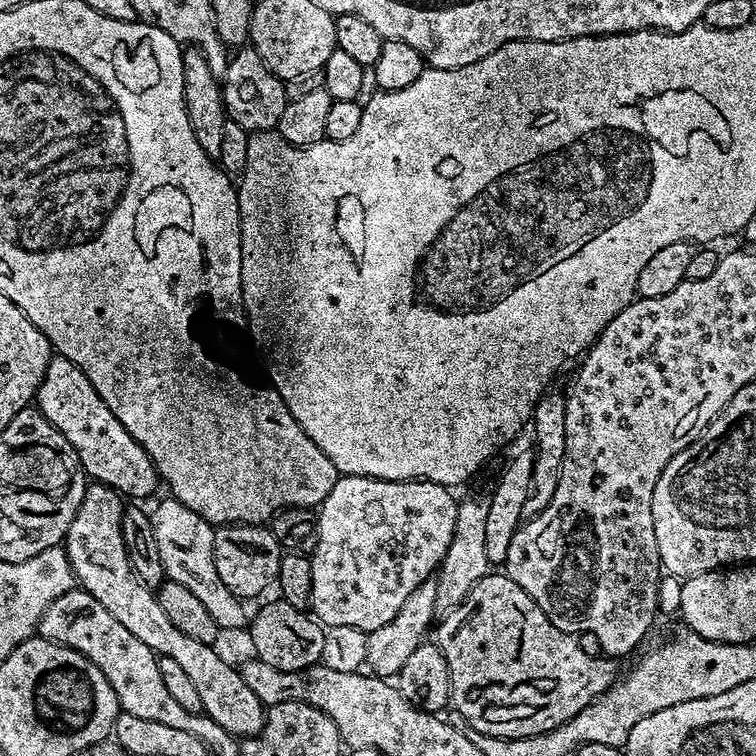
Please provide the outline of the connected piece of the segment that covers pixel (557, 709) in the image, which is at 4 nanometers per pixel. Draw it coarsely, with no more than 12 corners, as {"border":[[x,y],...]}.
{"border":[[506,574],[464,648],[492,660],[460,684],[454,708],[505,739],[542,735],[616,683],[617,661],[590,657]]}

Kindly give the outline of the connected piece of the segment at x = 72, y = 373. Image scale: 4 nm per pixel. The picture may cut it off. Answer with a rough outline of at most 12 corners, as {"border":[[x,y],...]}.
{"border":[[53,355],[34,404],[85,476],[136,502],[158,477],[90,378]]}

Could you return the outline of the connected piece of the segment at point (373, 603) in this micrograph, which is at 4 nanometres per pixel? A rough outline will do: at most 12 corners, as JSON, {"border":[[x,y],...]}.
{"border":[[341,475],[319,504],[310,608],[386,626],[446,558],[457,497]]}

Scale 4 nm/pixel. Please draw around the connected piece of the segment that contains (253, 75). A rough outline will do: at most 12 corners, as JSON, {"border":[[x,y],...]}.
{"border":[[250,46],[222,77],[227,119],[275,129],[288,99]]}

